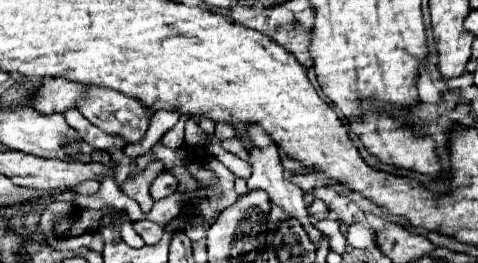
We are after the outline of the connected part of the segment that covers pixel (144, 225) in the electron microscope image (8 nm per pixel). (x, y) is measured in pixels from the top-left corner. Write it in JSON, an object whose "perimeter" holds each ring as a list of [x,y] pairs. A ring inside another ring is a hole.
{"perimeter":[[[151,220],[133,222],[133,228],[145,240],[145,244],[157,244],[161,240],[161,226],[151,222]]]}

